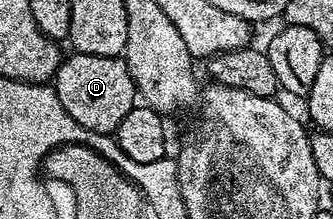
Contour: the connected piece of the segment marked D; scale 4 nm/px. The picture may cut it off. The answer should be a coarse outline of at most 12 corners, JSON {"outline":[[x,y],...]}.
{"outline":[[71,53],[53,86],[65,113],[111,135],[137,105],[123,57]]}

